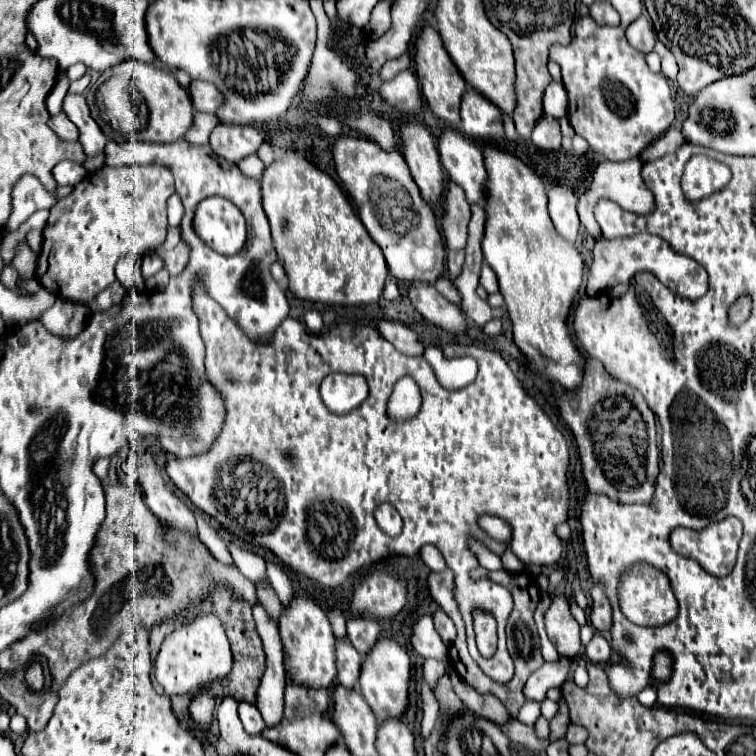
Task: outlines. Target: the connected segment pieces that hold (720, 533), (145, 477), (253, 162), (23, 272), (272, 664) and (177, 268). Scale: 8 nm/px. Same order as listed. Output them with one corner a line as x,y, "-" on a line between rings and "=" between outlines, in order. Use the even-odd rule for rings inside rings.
728,516
720,522
712,522
702,530
690,530
690,528
677,527
670,535
670,546
686,556
696,560
708,574
714,574
718,578
728,576
736,564
736,552
738,552
738,542
742,538
742,522
734,516
=
138,452
134,464
138,482
144,490
144,498
150,510
154,510
154,514
166,520
168,526
186,528
192,530
192,534
196,534
196,520
192,512
174,496
174,492
166,488
166,480
158,470
156,458
150,452
=
250,154
250,156
242,158
238,162
238,168
242,170
244,176
254,178
254,180
260,180
262,178
262,172
264,172
264,164
262,164
262,160
256,154
=
22,242
22,244
18,244
18,246
16,246
14,256
12,256
12,260
8,262
8,266
16,268
20,278
30,280
30,276
34,274
36,258
38,258
38,254
36,254
36,252
32,252
32,248
30,248
26,242
=
256,600
256,606
252,606
252,614
266,652
266,672
256,690
256,708
260,710
266,726
276,726
282,720
284,686
286,686
284,664
282,664
284,654
278,638
278,622
268,616
260,600
=
180,242
174,252
166,254
166,266
168,266
168,272
172,276
176,276
184,270
186,264
188,264
188,246
186,246
186,242

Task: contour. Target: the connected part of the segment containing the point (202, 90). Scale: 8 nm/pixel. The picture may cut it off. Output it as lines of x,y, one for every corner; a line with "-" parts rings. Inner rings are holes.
192,80
190,82
190,98
192,98
192,104
198,112
212,112
212,114
224,102
224,96
218,92
218,88
206,80

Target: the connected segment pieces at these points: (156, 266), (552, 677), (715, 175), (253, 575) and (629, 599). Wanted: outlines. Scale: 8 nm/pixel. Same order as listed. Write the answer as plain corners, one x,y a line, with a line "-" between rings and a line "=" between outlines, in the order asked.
146,254
144,256
144,262
142,262
142,276
144,276
144,280
150,280
162,268
164,268
164,262
160,260
158,254
=
560,656
560,660
556,664
544,662
544,666
540,670
536,670
524,686
526,700
536,700
536,702
544,700
546,692
550,688
562,686
562,682
568,678
568,672
570,672
570,660
568,658
=
692,156
681,179
682,192
690,202
708,198
728,186
732,172
726,164
708,156
=
228,542
228,550
232,554
232,560
236,562
238,570
250,580
250,582
260,582
260,580
266,580
266,566
264,566
264,558
240,548
240,546
234,546
232,542
=
634,564
626,572
622,572
618,582
618,598
620,598
620,610
622,614
632,620
638,626
662,626
676,618
678,614
678,602
672,594
672,586
668,582
668,576
662,570
656,570
648,564

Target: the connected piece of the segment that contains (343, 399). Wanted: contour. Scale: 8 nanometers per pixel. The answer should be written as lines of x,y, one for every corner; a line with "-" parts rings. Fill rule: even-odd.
330,374
322,381
320,394
332,412
346,414
368,398
368,384
360,374

